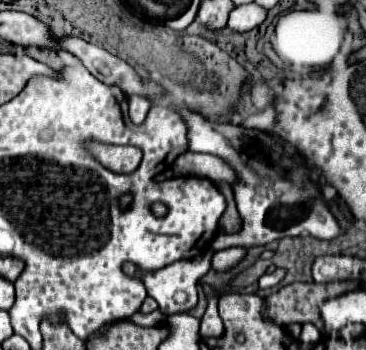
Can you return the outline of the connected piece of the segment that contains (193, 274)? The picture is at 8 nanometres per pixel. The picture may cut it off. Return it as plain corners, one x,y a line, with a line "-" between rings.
210,248
204,254
200,254
200,258
180,260
180,262
174,262
174,264
170,264
166,268
160,268
156,272
146,272
146,274
140,272
132,264
124,264
124,272
126,274
136,274
136,276
140,276
144,280
148,294
158,302
158,308
164,310
164,316
172,316
176,312
182,314
182,312
188,312
188,310
192,310
196,306
196,302
198,302
198,290
196,290
196,286
198,286
198,280
210,270
212,254
214,254
214,250

